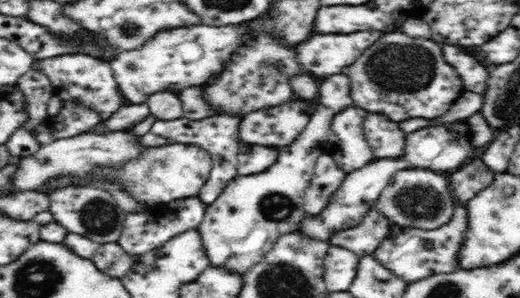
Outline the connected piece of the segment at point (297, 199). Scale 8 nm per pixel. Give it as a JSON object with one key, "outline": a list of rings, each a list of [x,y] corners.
{"outline":[[[343,73],[323,79],[318,90],[317,107],[308,117],[308,124],[293,143],[279,149],[279,159],[264,172],[237,175],[229,181],[215,203],[206,206],[203,221],[197,228],[210,265],[243,277],[253,264],[263,259],[277,238],[297,230],[300,222],[308,216],[303,204],[304,191],[312,180],[316,161],[327,152],[331,121],[339,111],[354,106],[349,95],[349,81]]]}

